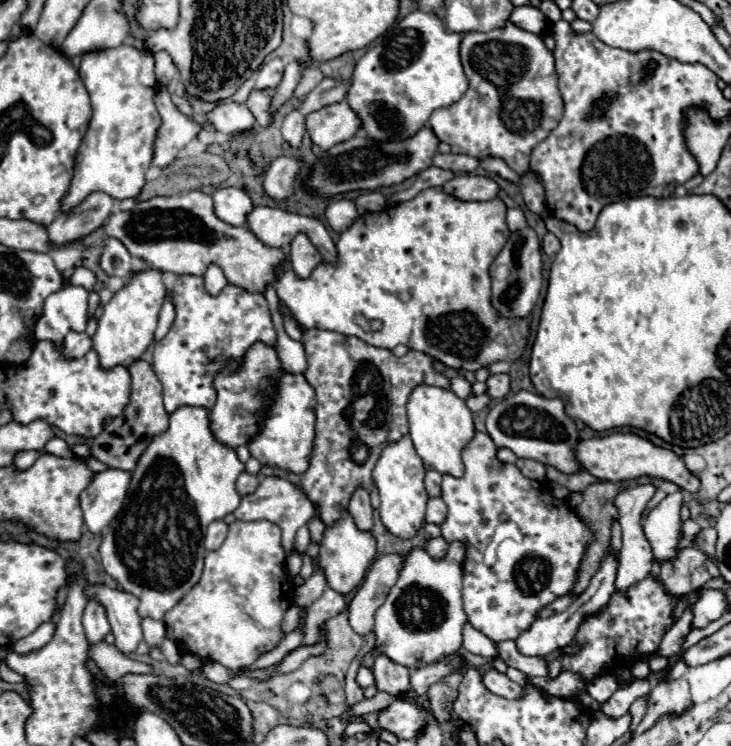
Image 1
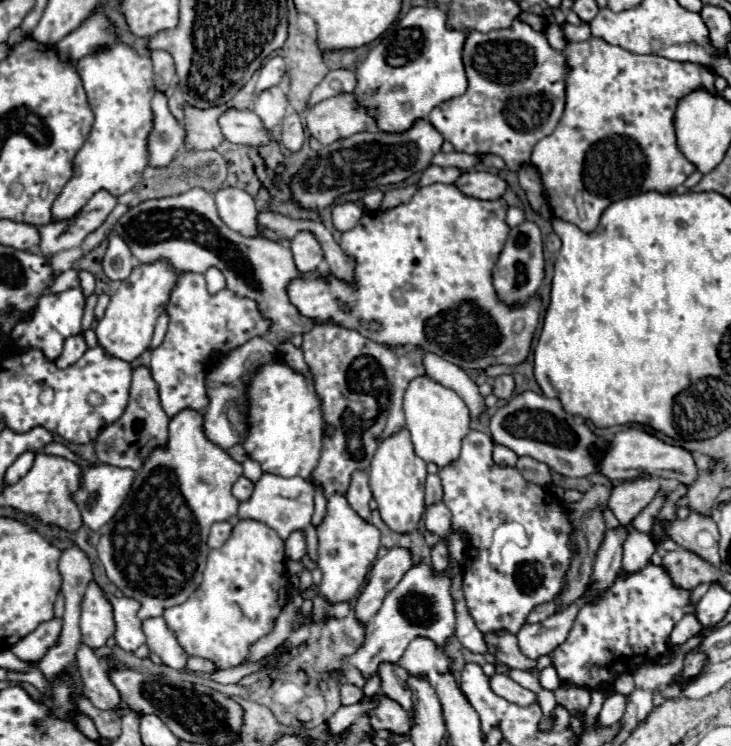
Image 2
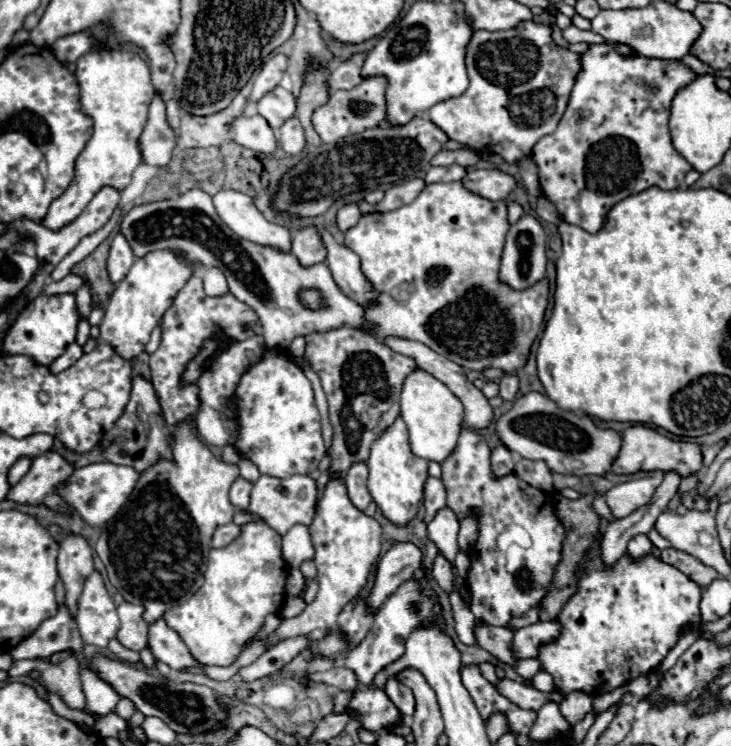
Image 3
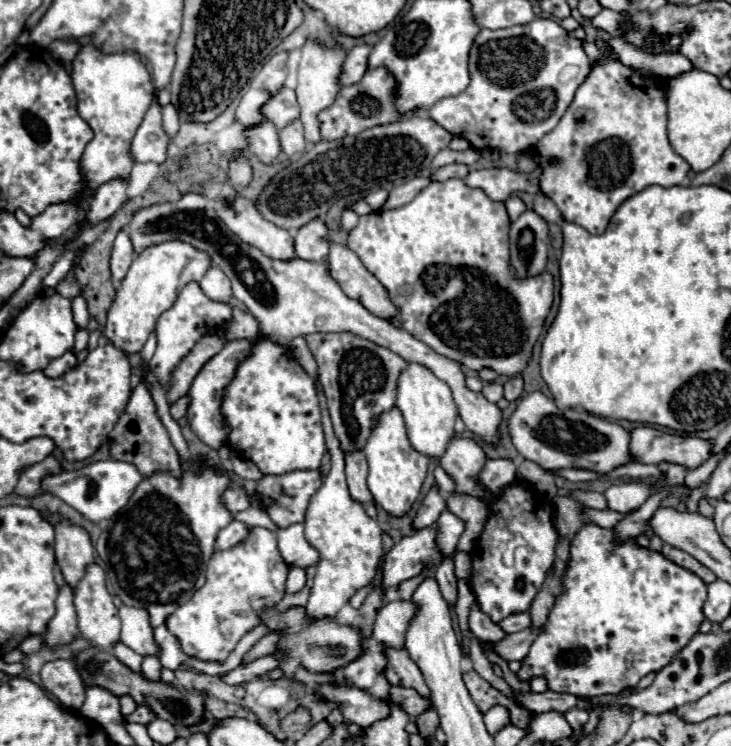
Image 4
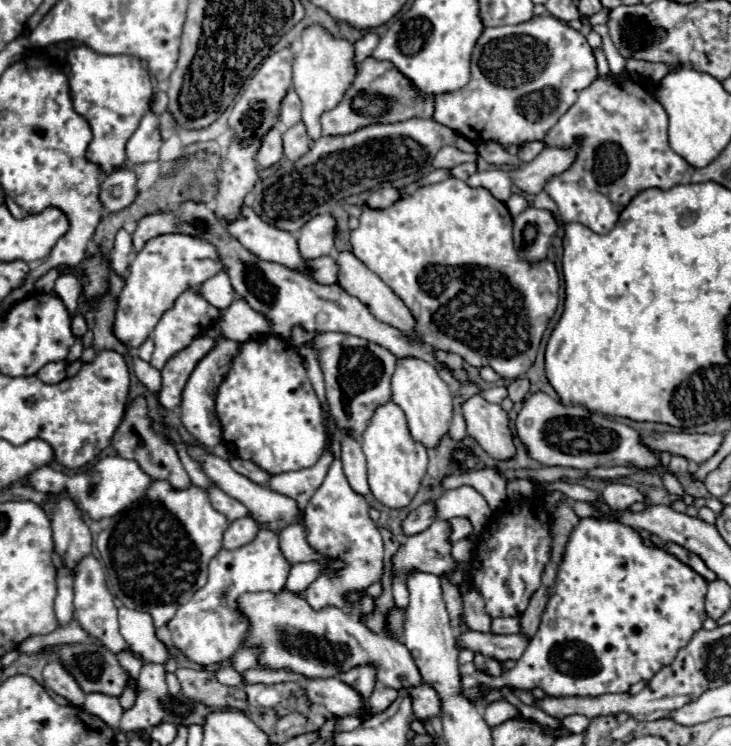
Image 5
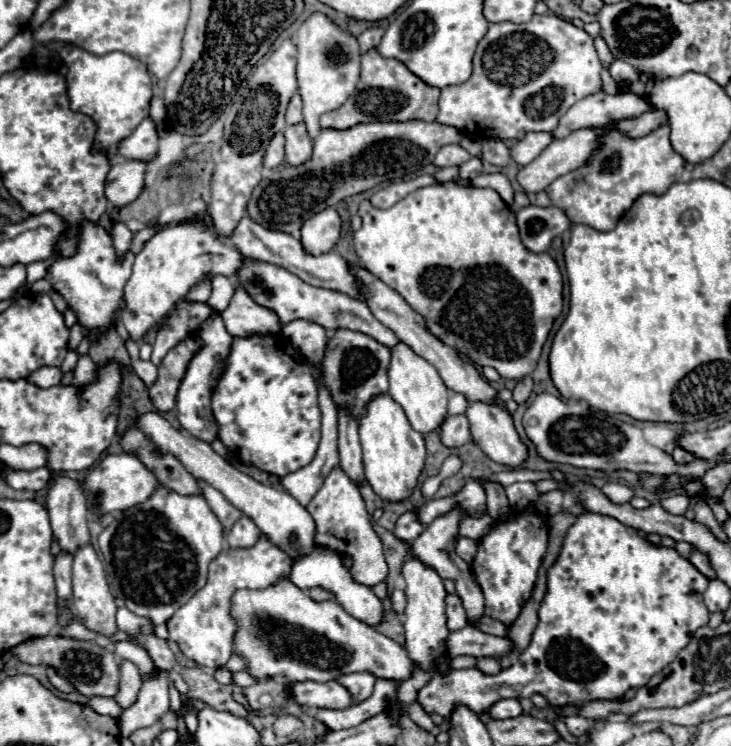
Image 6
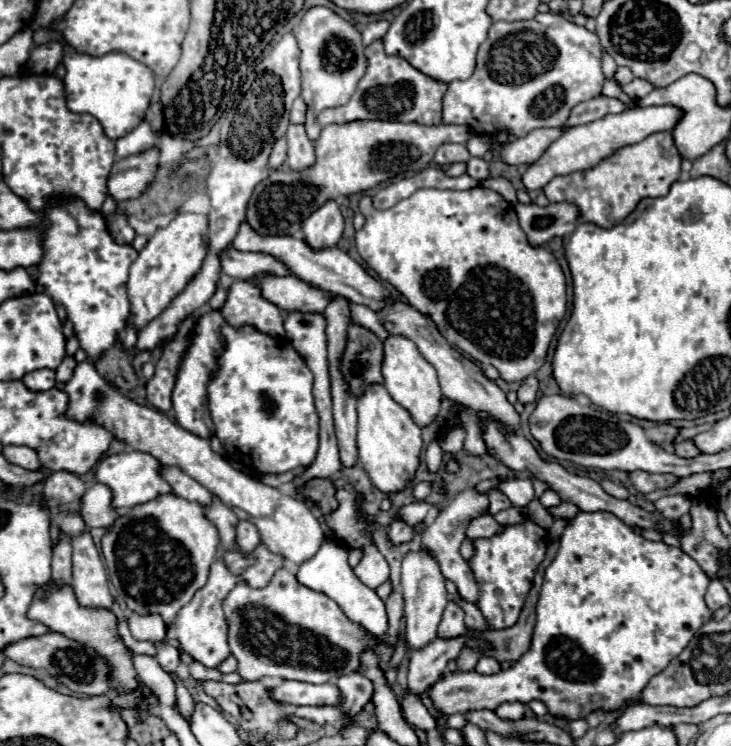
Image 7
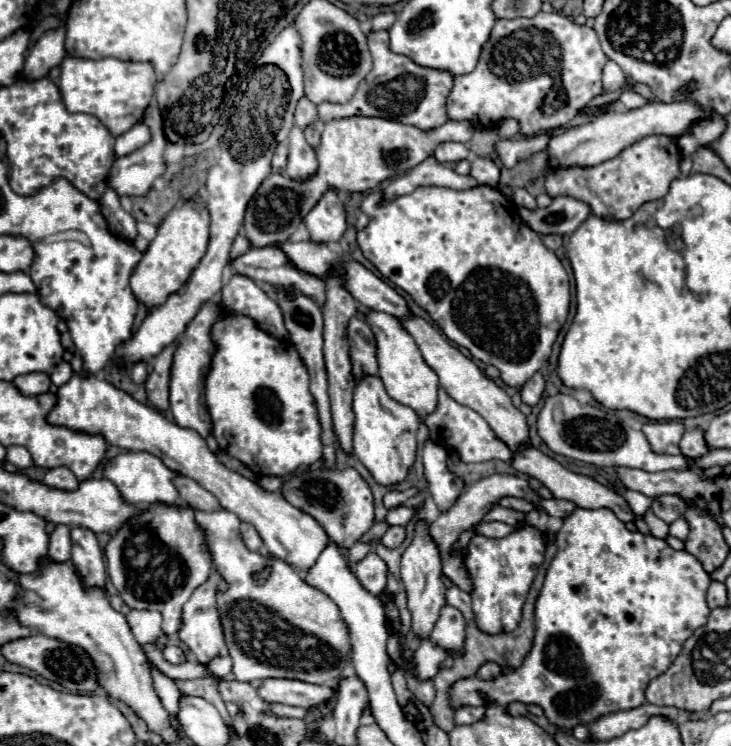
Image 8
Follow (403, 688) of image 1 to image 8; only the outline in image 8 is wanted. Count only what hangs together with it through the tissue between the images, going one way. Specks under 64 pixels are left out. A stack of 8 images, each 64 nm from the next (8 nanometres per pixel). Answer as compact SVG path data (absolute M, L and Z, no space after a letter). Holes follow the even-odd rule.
M576 508L556 532L556 548L558 552L536 600L536 638L530 654L516 672L506 672L496 680L486 682L478 676L458 680L450 696L452 708L460 708L460 704L486 704L480 698L484 692L490 704L508 706L516 700L536 704L544 710L550 724L564 730L572 730L578 724L588 726L610 712L642 706L648 682L660 676L680 654L682 644L694 630L708 622L706 590L712 580L702 564L690 552L670 548L666 540L628 530L606 508Z

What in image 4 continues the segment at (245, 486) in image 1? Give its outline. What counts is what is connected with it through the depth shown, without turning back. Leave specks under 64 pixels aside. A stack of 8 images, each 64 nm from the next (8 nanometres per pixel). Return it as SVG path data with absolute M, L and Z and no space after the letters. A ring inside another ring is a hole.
M236 488L226 490L220 500L222 500L222 504L228 508L230 514L236 514L236 512L242 512L242 510L250 508L248 496L244 496L244 492L236 492Z

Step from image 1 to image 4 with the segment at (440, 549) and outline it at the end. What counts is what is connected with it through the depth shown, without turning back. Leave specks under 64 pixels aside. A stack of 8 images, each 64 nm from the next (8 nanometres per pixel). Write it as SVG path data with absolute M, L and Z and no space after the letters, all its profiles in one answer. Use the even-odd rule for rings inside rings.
M446 558L440 568L436 570L436 582L440 586L440 592L444 596L444 600L448 602L448 606L456 606L456 598L458 598L458 590L456 590L456 576L454 576L454 564L452 558Z

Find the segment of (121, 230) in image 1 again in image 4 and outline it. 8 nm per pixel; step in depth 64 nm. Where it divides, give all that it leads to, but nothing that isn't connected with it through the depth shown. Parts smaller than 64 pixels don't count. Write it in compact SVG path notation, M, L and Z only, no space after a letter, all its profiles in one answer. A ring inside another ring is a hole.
M186 194L178 202L156 204L138 210L128 224L128 234L138 254L144 248L164 240L184 240L196 248L204 248L212 256L214 266L218 266L230 278L234 296L248 308L248 312L260 320L262 334L270 340L276 340L278 344L288 346L296 336L308 336L312 332L350 332L358 338L372 340L374 344L396 352L406 362L424 364L450 386L466 428L472 434L484 438L484 442L492 446L498 444L502 410L488 402L480 392L470 392L466 388L460 366L446 356L436 354L406 330L390 324L388 320L372 316L358 300L348 298L336 280L332 280L332 276L326 272L322 262L308 262L300 258L288 262L268 260L268 256L264 256L260 250L244 244L238 236L232 236L232 232L228 232L224 222L218 218L212 202L202 194Z

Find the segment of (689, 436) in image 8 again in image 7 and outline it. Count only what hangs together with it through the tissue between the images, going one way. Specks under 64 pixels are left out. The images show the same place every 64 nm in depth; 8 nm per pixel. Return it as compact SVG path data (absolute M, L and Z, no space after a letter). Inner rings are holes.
M684 440L680 444L676 444L676 454L682 456L682 458L694 458L700 454L700 450L696 448L694 440Z

